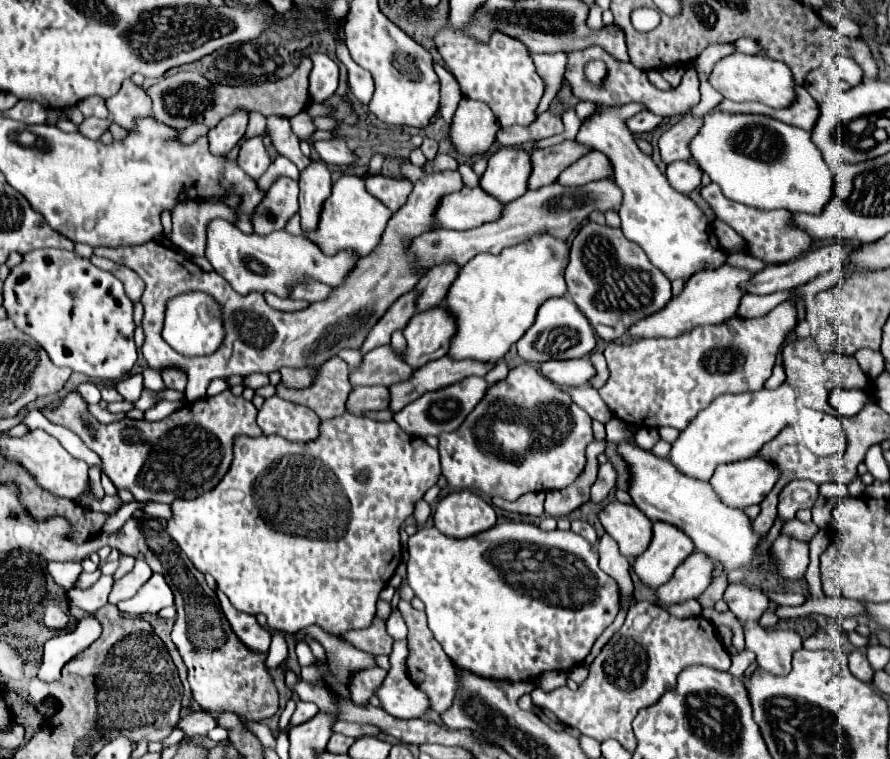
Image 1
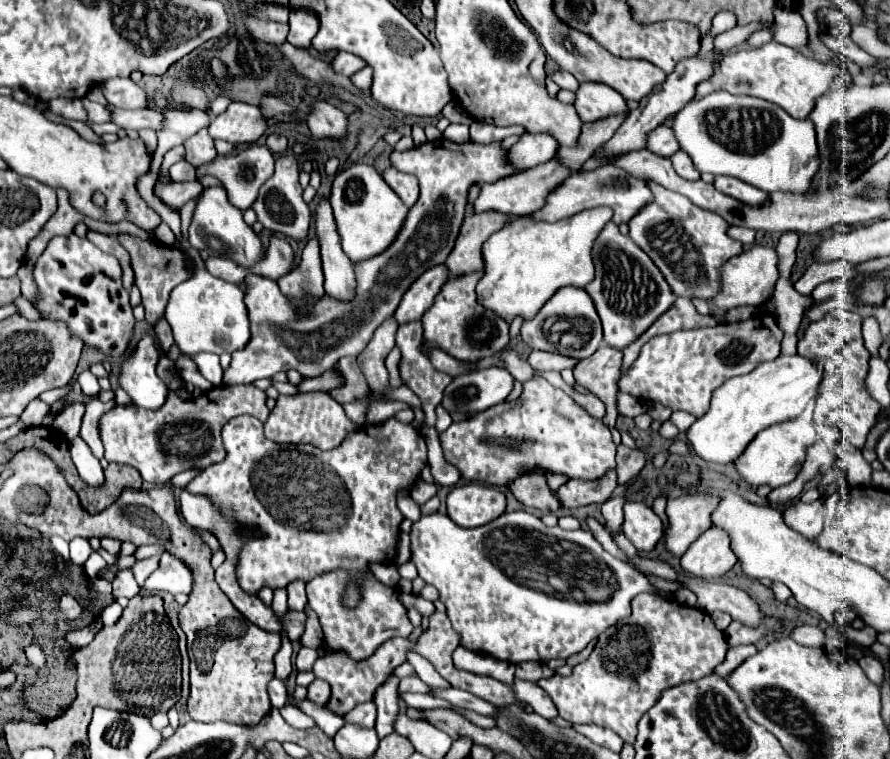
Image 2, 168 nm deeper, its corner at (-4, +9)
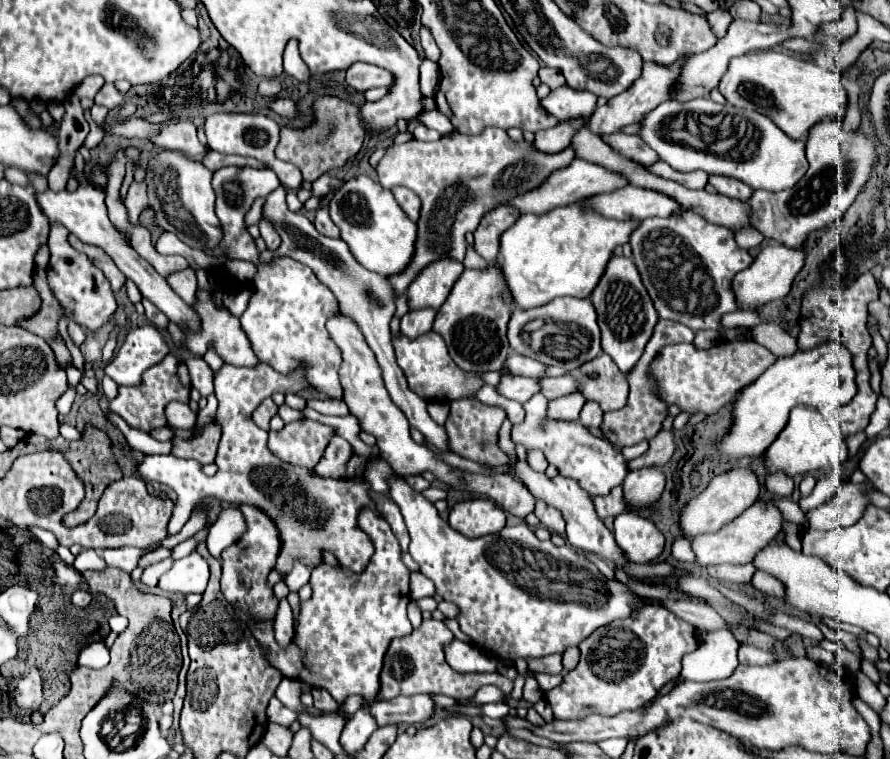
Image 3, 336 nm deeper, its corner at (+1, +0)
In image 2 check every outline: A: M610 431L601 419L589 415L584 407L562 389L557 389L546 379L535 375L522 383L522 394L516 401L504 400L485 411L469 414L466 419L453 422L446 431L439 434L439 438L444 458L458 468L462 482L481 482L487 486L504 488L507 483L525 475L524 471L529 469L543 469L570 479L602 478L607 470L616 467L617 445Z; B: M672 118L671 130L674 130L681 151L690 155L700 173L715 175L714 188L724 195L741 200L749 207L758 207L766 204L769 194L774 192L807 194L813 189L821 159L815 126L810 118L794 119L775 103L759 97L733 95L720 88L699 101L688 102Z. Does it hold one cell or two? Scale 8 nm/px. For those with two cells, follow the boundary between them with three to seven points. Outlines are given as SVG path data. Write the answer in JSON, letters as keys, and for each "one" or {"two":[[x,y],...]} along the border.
{"A":"one","B":{"two":[[715,176],[728,175],[740,178],[768,194]]}}

